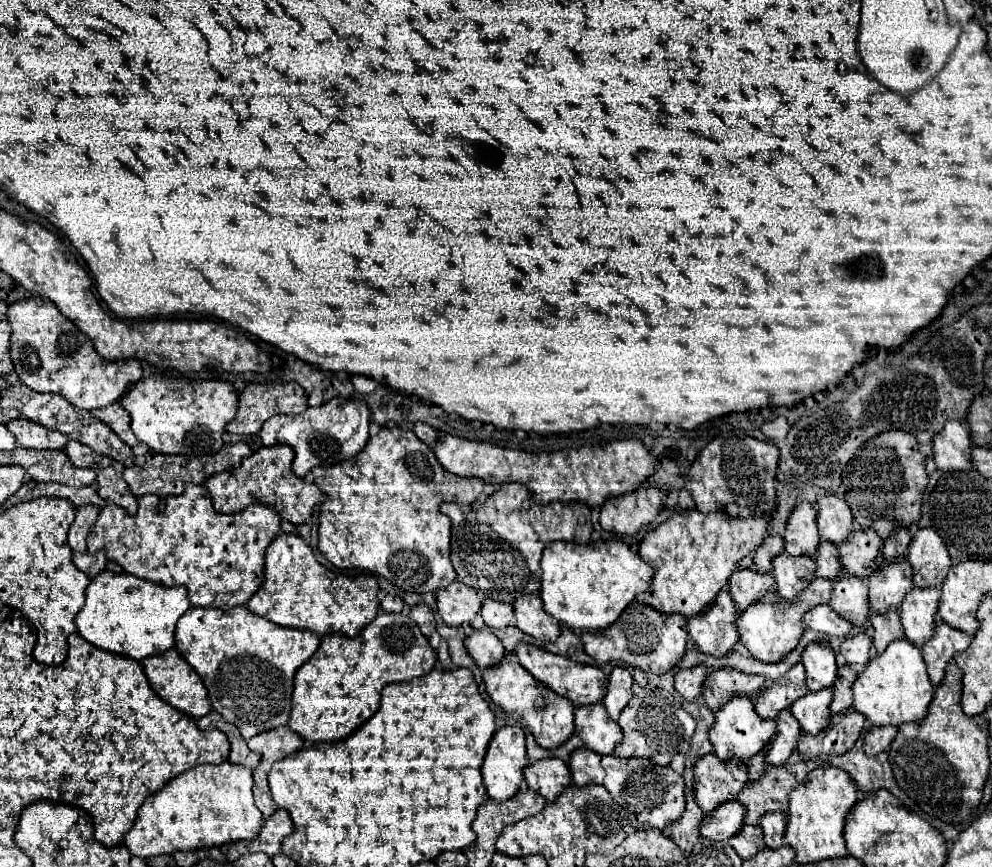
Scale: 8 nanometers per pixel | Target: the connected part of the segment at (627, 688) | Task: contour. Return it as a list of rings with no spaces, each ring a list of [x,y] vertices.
[[[626,667],[612,669],[604,697],[604,707],[612,719],[618,719],[622,707],[626,707],[626,703],[632,699],[632,683],[634,679]]]

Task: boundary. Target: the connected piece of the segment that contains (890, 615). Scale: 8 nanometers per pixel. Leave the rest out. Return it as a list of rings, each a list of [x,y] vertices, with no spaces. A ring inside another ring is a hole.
[[[890,607],[886,613],[874,613],[870,617],[872,629],[874,629],[874,647],[878,653],[882,653],[890,641],[902,639],[902,623],[900,623],[900,613],[896,607]]]

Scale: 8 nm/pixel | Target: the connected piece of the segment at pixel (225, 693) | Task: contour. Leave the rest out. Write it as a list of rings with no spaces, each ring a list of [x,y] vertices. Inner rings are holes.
[[[240,605],[230,613],[216,607],[190,607],[176,625],[174,647],[204,681],[212,709],[250,739],[288,723],[294,675],[318,645],[314,633],[274,625]]]

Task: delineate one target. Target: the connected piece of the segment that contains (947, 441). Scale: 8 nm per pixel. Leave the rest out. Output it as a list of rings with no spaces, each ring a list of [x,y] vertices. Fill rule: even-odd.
[[[948,419],[944,429],[934,435],[932,459],[940,471],[970,469],[970,433],[964,423]]]

